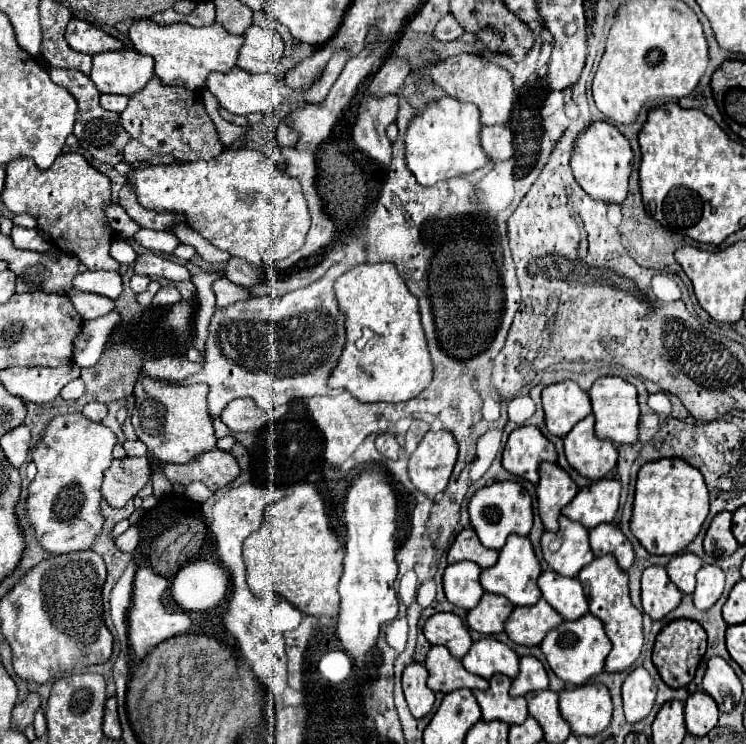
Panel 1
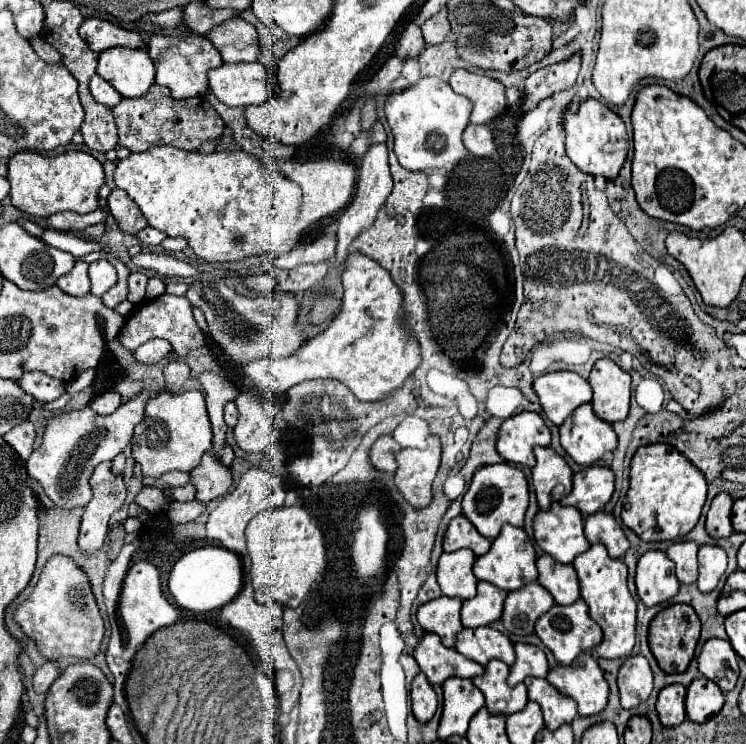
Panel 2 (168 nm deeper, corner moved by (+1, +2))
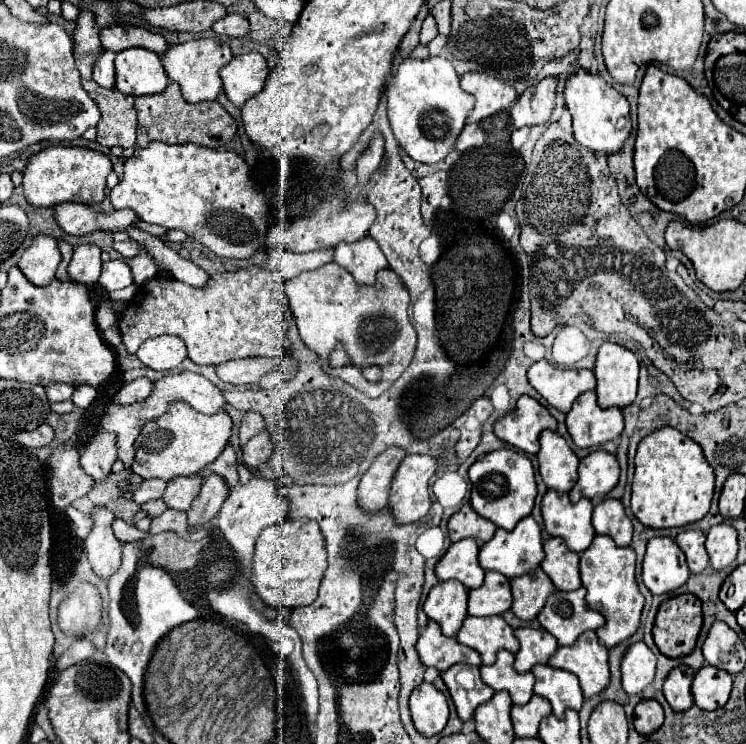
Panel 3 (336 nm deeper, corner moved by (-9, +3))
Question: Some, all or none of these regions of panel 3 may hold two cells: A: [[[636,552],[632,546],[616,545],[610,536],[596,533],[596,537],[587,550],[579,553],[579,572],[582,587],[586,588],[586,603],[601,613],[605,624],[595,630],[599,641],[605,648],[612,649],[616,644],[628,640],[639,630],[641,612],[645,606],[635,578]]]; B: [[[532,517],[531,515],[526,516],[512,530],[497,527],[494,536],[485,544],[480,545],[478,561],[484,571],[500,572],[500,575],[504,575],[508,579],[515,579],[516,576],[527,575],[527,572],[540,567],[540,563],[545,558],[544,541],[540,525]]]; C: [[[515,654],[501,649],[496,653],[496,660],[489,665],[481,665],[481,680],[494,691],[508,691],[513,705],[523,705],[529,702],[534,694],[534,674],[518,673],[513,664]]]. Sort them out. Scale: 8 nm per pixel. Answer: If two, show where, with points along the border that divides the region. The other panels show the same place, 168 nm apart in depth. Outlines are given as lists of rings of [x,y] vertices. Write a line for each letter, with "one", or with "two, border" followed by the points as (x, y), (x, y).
A: one
B: one
C: one

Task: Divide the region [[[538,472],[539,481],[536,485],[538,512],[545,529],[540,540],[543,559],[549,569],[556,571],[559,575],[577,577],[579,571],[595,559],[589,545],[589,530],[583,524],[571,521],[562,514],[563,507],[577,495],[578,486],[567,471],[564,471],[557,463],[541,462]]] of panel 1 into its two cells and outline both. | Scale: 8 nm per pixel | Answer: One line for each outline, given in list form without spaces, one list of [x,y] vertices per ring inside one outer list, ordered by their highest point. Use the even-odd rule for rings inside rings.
[[[541,462],[538,472],[536,491],[539,516],[545,530],[557,532],[563,507],[577,495],[578,486],[557,463]]]
[[[561,514],[557,532],[545,530],[541,535],[542,556],[550,570],[564,577],[577,577],[595,556],[589,545],[589,530]]]

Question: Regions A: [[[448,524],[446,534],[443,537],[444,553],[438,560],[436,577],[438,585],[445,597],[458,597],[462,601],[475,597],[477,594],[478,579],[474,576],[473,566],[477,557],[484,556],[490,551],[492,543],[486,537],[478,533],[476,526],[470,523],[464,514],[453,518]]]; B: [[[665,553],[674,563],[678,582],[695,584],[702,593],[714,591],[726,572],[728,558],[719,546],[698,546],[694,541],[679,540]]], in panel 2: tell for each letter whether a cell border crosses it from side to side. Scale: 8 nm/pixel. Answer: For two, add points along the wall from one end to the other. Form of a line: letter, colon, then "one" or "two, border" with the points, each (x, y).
A: two, border (444, 552), (452, 552), (467, 547), (476, 557)
B: two, border (699, 546), (696, 554), (698, 573), (695, 584)

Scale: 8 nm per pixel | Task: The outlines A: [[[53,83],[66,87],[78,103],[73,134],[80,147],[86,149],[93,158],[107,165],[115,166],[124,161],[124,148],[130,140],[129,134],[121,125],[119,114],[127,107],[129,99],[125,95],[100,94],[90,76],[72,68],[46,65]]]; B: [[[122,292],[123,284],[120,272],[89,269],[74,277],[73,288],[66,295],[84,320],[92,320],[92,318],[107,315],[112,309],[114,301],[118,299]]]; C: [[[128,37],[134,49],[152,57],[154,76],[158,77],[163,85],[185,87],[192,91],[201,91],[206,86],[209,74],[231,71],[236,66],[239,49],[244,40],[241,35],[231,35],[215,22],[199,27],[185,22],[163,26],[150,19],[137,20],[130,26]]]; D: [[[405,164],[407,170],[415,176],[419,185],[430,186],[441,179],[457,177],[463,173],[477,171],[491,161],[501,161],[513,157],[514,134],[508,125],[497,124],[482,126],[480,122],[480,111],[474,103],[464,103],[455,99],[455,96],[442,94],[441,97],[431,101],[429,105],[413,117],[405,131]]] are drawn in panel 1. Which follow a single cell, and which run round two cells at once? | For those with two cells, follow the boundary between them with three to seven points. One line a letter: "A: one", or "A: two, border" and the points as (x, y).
A: two, border (100, 94), (98, 102), (104, 108), (118, 114)
B: two, border (73, 287), (102, 294), (113, 302)
C: one
D: two, border (482, 126), (478, 133), (479, 145), (489, 158)

